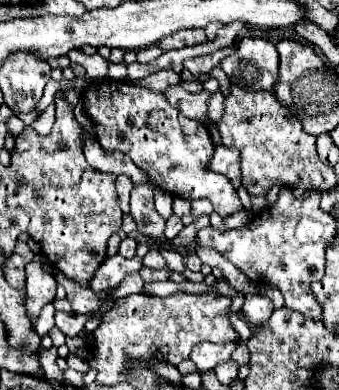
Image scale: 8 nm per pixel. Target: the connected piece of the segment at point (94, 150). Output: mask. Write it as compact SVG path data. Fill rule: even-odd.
M89 132L83 134L83 140L85 140L85 158L93 168L101 172L125 174L131 178L133 184L151 184L151 178L147 178L147 174L143 174L143 170L139 170L125 154L103 150L99 142L89 136Z

